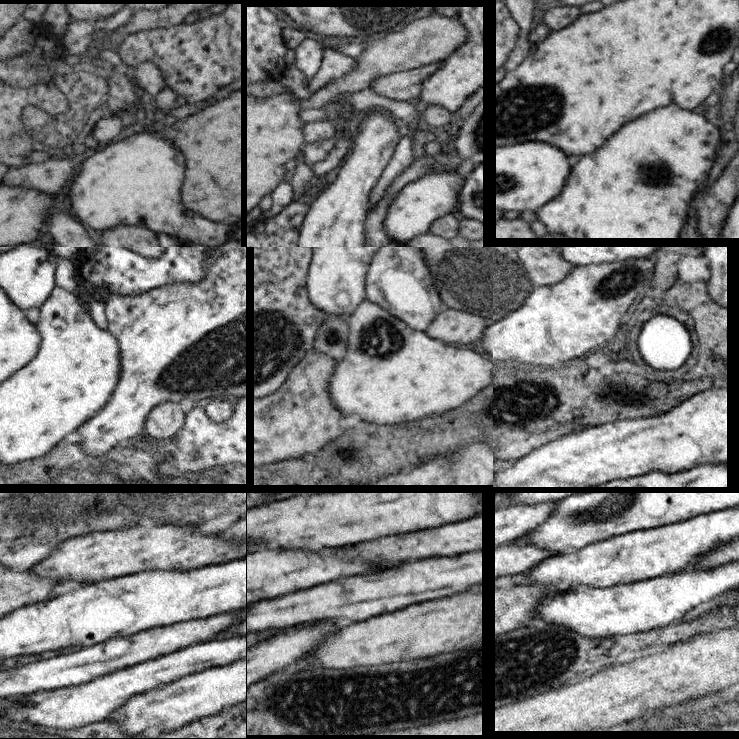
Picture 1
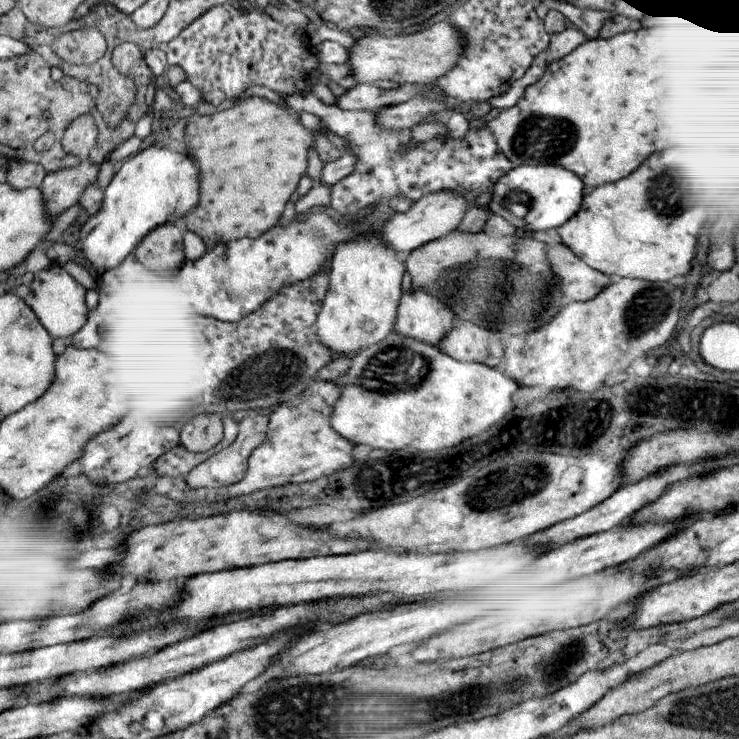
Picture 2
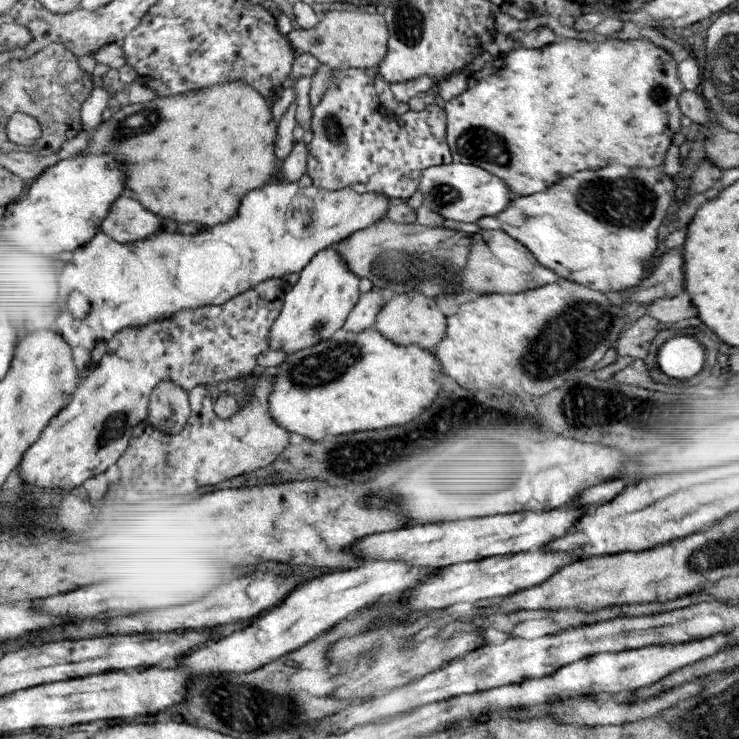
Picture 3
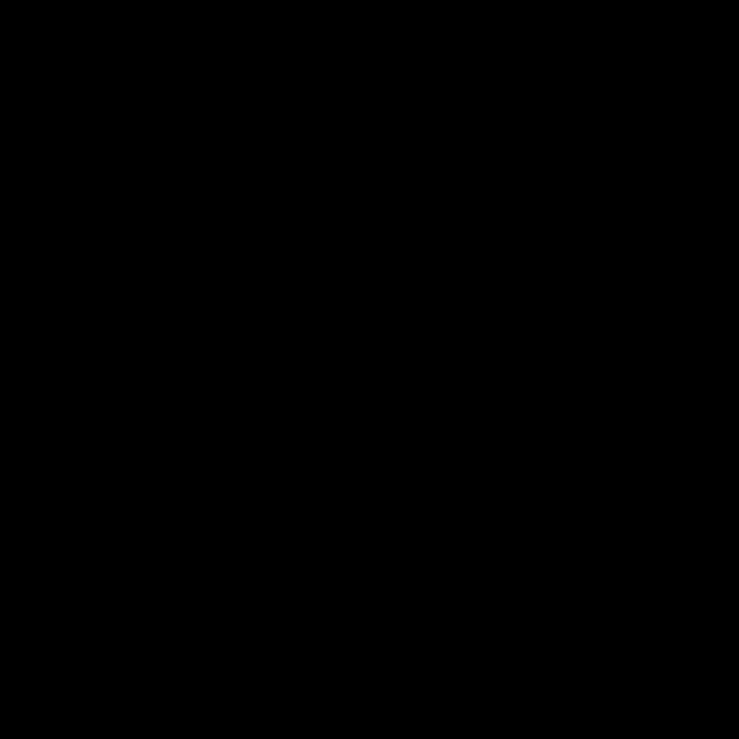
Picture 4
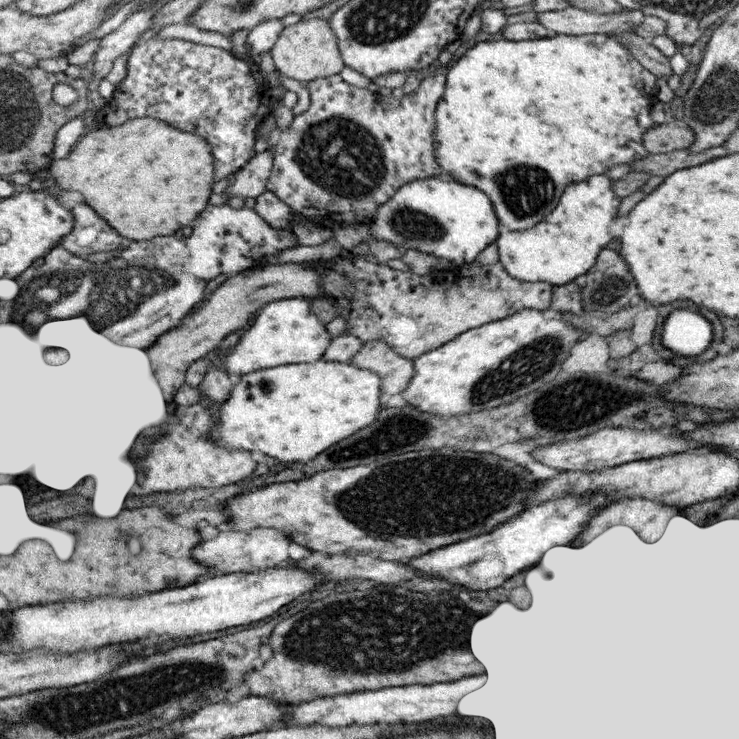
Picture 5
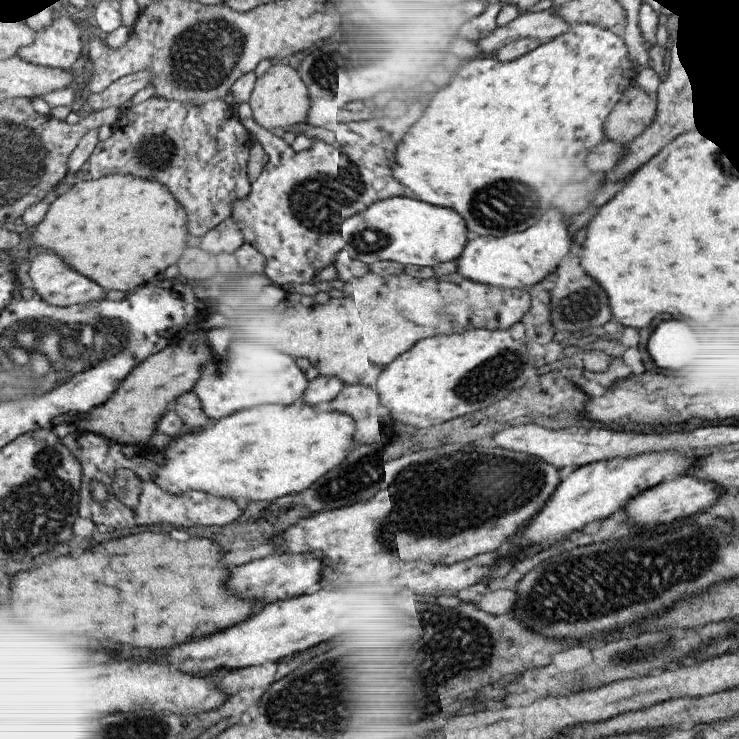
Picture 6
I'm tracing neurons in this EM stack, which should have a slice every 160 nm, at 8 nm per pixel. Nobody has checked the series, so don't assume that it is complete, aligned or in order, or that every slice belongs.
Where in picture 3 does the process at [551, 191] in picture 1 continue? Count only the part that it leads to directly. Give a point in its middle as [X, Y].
[461, 191]

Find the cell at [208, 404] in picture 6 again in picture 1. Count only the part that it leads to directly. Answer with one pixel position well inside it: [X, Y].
[333, 244]

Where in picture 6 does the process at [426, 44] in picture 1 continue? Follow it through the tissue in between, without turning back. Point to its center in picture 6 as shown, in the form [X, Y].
[281, 97]

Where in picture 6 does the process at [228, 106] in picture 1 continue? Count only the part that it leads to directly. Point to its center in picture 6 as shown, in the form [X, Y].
[126, 230]

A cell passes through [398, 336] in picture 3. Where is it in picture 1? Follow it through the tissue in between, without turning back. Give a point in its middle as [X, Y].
[451, 327]

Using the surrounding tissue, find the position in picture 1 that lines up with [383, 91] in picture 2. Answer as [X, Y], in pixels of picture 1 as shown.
[344, 94]

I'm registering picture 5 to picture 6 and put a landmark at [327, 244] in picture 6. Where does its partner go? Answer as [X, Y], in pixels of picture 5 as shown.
[336, 204]

